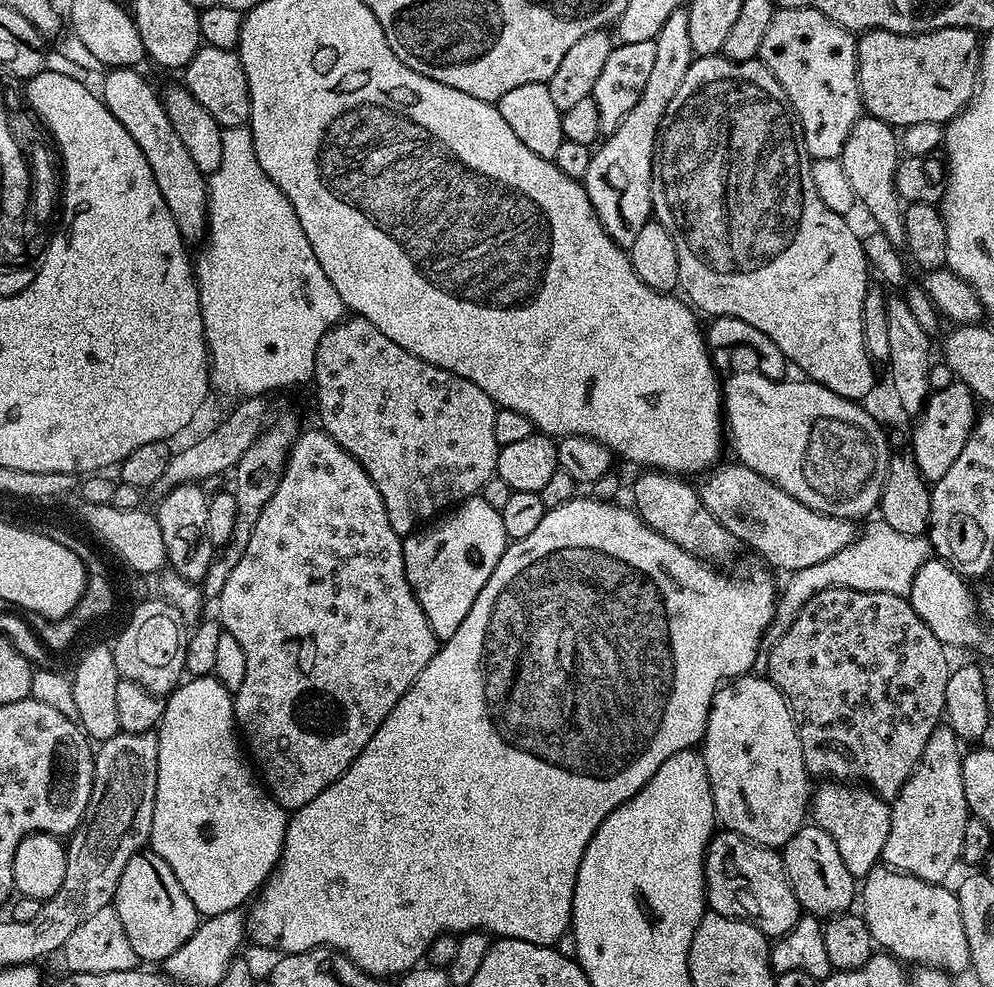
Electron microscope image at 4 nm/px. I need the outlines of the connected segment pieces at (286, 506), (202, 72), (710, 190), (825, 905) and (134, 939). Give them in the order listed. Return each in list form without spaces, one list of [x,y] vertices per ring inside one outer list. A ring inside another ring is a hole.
[[[323,430],[315,431],[301,431],[297,435],[289,450],[278,488],[261,510],[250,542],[246,542],[246,550],[242,558],[238,558],[238,566],[230,570],[230,578],[226,578],[226,586],[222,586],[222,594],[218,597],[220,627],[234,634],[234,638],[238,638],[238,646],[246,650],[246,679],[234,694],[236,727],[250,756],[252,751],[251,759],[263,783],[286,810],[301,808],[306,806],[306,802],[318,798],[318,794],[333,784],[352,765],[354,758],[366,750],[378,726],[386,722],[386,714],[390,714],[406,690],[414,686],[418,674],[426,670],[438,647],[434,630],[430,630],[430,622],[426,622],[426,614],[422,614],[422,606],[406,578],[404,541],[394,526],[390,526],[390,518],[386,518],[386,506],[382,506],[382,498],[378,490],[374,490],[374,482],[370,482],[366,470],[362,470],[359,462],[346,454],[346,450],[334,442],[334,438],[330,438]]]
[[[204,44],[194,58],[182,69],[183,87],[220,124],[221,129],[243,128],[250,121],[250,90],[246,82],[246,70],[240,61],[239,51],[218,50]]]
[[[723,54],[696,56],[690,70],[686,70],[686,79],[682,86],[678,86],[674,98],[670,98],[670,106],[666,106],[664,118],[656,141],[656,154],[652,158],[652,211],[655,220],[666,226],[666,230],[674,238],[674,250],[678,250],[678,288],[686,297],[687,303],[701,313],[704,311],[708,318],[729,316],[742,318],[742,322],[750,322],[754,330],[762,330],[762,334],[766,334],[766,338],[770,338],[770,342],[774,342],[774,346],[782,350],[793,369],[801,368],[804,371],[801,373],[807,379],[834,390],[834,394],[847,400],[863,401],[863,396],[870,395],[876,384],[876,372],[872,369],[874,361],[862,338],[862,306],[870,287],[870,265],[864,256],[861,237],[856,237],[855,230],[846,222],[848,220],[830,210],[815,190],[811,177],[813,161],[804,145],[804,135],[796,120],[796,111],[789,106],[786,90],[782,90],[778,78],[774,78],[772,71],[756,58],[730,61]]]
[[[815,826],[798,829],[794,838],[786,842],[782,849],[784,872],[788,875],[790,886],[798,898],[801,909],[817,918],[839,916],[847,913],[858,896],[858,880],[846,870],[842,863],[842,854],[834,846],[834,838],[826,830]]]
[[[151,850],[136,852],[134,858],[126,862],[126,870],[122,870],[122,878],[118,882],[114,907],[118,918],[122,918],[126,938],[130,938],[130,946],[134,946],[134,954],[141,961],[163,962],[170,958],[170,954],[174,954],[174,950],[178,950],[178,946],[182,946],[190,938],[190,934],[194,934],[202,919],[196,911],[194,902],[186,898],[186,890],[182,890],[178,878],[174,878],[174,870],[170,870],[170,866],[162,862],[160,855]]]

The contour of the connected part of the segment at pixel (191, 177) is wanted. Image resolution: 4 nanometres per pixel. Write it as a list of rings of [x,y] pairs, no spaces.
[[[135,67],[131,68],[114,68],[103,77],[102,80],[102,99],[104,105],[126,126],[126,134],[138,142],[138,150],[146,154],[146,162],[150,162],[150,174],[154,174],[154,182],[158,182],[158,190],[162,190],[162,198],[166,198],[166,206],[170,206],[170,214],[174,214],[174,223],[178,225],[178,230],[182,234],[185,242],[192,240],[203,241],[206,236],[208,226],[208,181],[205,173],[194,166],[190,153],[186,151],[186,146],[182,146],[182,138],[170,126],[170,118],[164,109],[163,99],[152,89],[152,84],[144,76],[139,76]]]

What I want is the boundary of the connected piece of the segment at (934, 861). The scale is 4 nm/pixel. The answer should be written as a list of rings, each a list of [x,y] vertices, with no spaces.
[[[937,726],[922,750],[918,766],[891,801],[890,835],[882,857],[887,867],[922,878],[931,884],[944,884],[952,867],[960,860],[962,830],[970,818],[966,790],[962,790],[962,741],[947,726]]]

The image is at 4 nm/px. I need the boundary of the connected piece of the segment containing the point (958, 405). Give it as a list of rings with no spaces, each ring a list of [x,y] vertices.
[[[953,382],[950,385],[939,387],[929,395],[924,409],[915,417],[911,425],[912,457],[923,474],[925,480],[935,482],[954,466],[954,458],[962,454],[962,446],[966,438],[970,438],[972,428],[976,424],[978,415],[978,401],[966,385]]]

